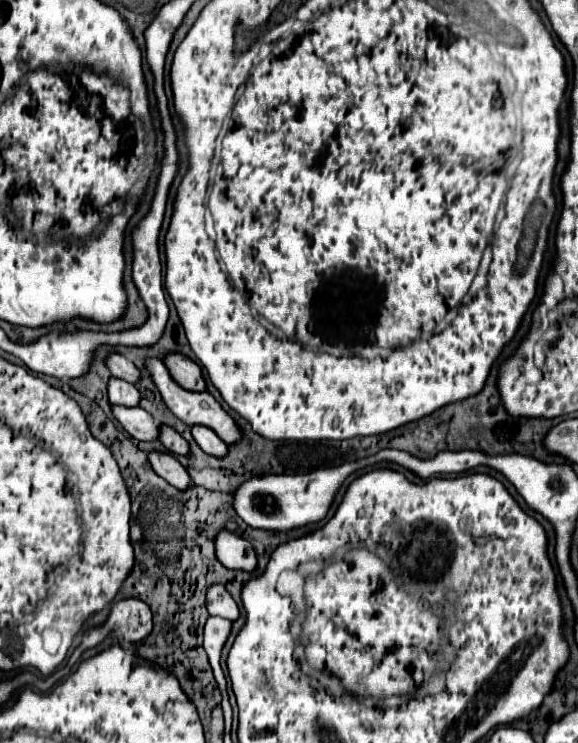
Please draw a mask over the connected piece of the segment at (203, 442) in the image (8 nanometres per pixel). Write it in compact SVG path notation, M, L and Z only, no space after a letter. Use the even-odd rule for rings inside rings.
M194 425L192 427L192 437L200 445L200 449L204 449L208 455L220 457L220 455L224 455L224 451L228 451L228 445L224 441L220 441L220 437L208 427Z

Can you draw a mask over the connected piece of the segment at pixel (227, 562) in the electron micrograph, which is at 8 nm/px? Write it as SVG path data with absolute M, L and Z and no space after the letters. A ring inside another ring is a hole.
M222 529L216 535L214 543L216 543L216 557L224 567L254 571L256 553L254 553L252 545L244 537L240 537L240 535L236 535L236 533L228 531L228 529Z

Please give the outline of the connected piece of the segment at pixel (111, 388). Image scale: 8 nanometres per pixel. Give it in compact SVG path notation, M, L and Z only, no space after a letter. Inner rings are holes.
M110 377L108 379L108 397L110 397L110 403L116 403L116 405L138 405L140 401L140 393L136 389L136 385L124 381L124 379L116 379L116 377Z

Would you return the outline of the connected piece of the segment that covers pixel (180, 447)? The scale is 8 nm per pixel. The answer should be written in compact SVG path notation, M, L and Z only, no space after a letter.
M160 425L158 427L158 439L160 443L170 451L170 453L180 453L180 455L188 455L188 443L168 425Z

